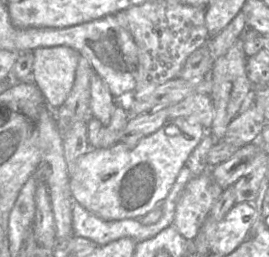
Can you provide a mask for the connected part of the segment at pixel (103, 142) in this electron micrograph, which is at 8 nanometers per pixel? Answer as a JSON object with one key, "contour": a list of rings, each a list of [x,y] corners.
{"contour":[[[119,104],[114,109],[108,125],[103,125],[98,119],[91,117],[87,125],[87,140],[92,149],[106,149],[115,145],[126,126],[128,113]]]}

